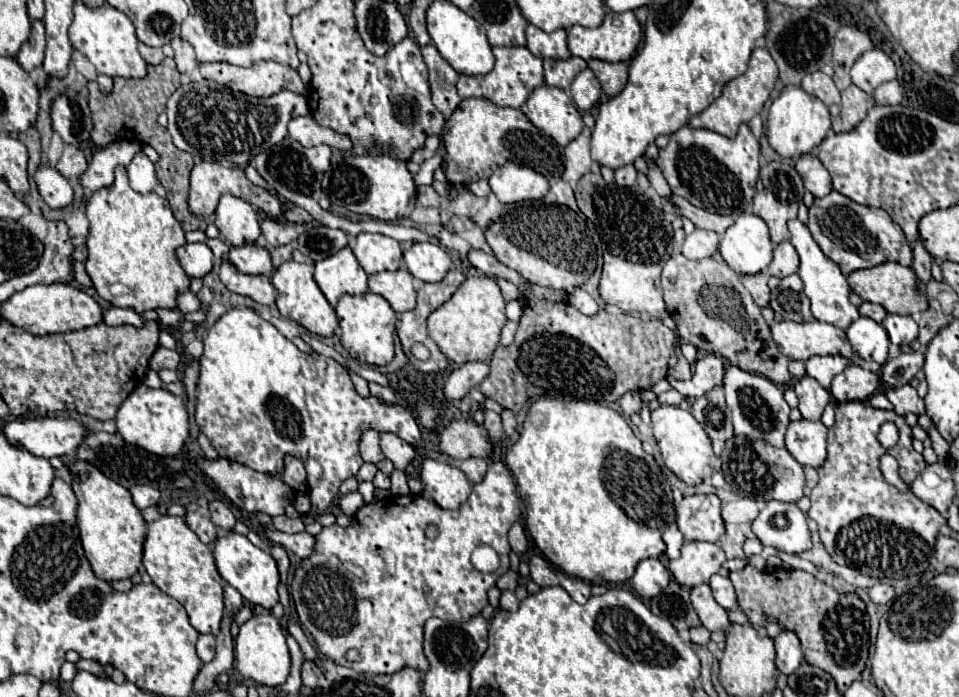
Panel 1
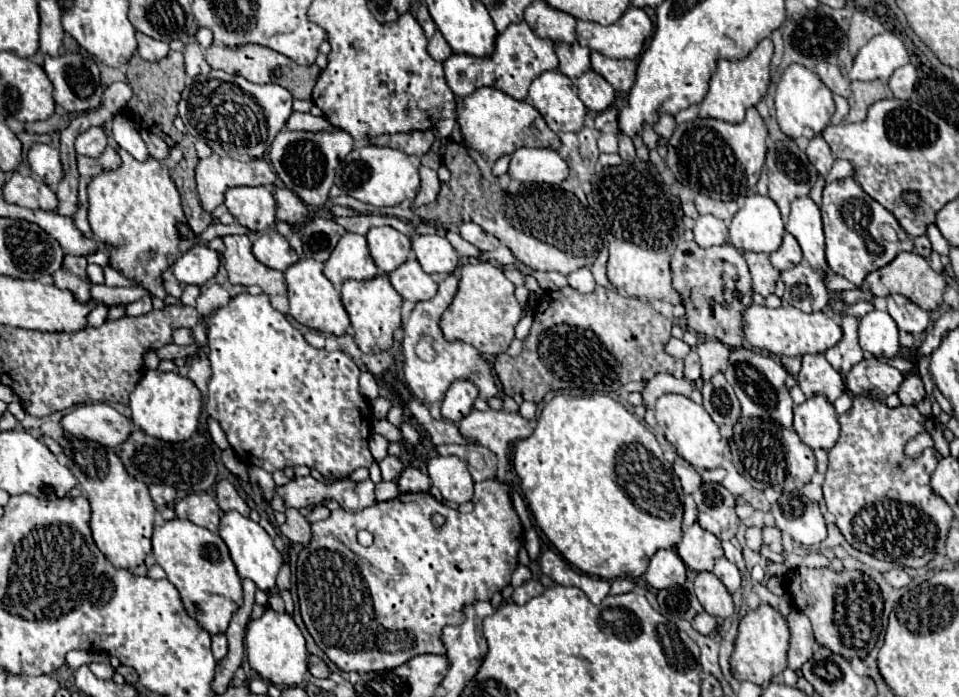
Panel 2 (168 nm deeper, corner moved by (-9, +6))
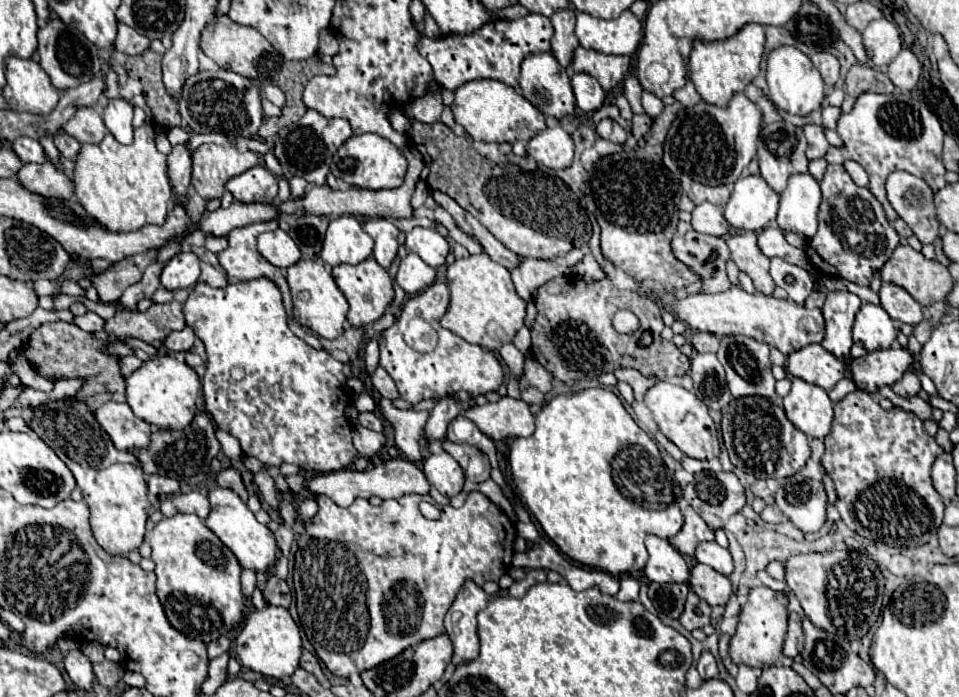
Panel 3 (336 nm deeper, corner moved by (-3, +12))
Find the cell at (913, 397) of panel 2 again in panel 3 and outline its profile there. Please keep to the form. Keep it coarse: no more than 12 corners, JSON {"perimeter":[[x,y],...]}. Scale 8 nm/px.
{"perimeter":[[906,371],[904,377],[892,385],[900,397],[916,395],[920,379]]}

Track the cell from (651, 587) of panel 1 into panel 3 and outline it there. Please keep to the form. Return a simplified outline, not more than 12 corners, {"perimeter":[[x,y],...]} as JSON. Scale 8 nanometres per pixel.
{"perimeter":[[646,537],[644,573],[656,583],[686,583],[690,567],[670,541]]}

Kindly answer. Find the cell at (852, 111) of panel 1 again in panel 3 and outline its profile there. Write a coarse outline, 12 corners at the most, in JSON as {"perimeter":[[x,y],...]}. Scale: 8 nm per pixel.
{"perimeter":[[856,63],[846,75],[842,111],[862,93],[892,93],[884,71]]}

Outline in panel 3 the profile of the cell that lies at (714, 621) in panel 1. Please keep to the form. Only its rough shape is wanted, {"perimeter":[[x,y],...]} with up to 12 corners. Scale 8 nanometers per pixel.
{"perimeter":[[696,563],[688,587],[710,607],[726,605],[730,579]]}

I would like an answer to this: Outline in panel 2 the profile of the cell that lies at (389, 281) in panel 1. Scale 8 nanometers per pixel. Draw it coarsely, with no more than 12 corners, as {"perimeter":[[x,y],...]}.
{"perimeter":[[416,259],[390,273],[408,301],[428,301],[438,283]]}

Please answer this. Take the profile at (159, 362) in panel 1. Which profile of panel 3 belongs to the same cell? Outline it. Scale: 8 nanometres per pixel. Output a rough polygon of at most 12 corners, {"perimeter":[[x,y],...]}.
{"perimeter":[[186,331],[170,333],[168,347],[188,351],[196,337]]}

